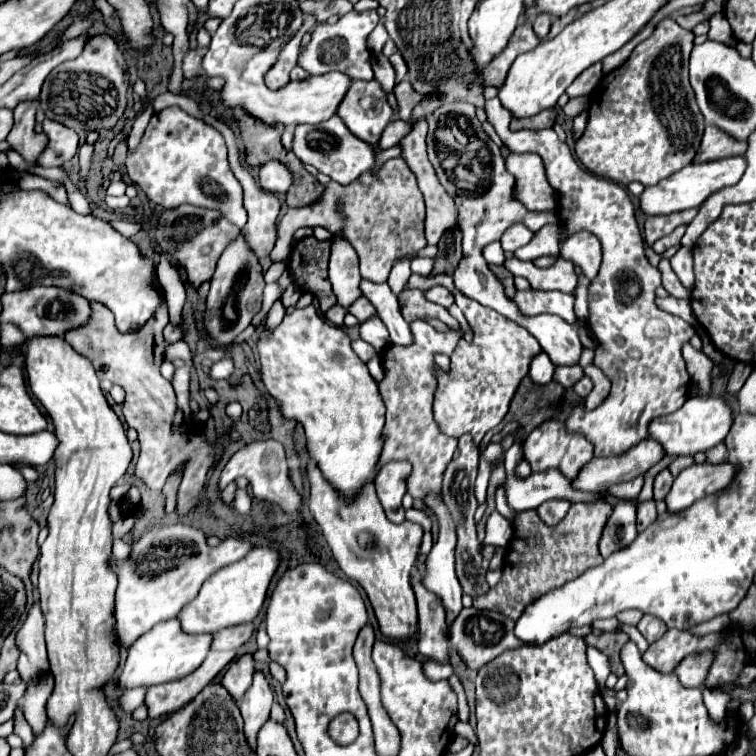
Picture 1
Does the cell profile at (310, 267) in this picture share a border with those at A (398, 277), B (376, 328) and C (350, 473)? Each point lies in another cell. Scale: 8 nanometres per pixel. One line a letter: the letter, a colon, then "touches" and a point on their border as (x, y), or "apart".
A: apart
B: apart
C: touches (318, 311)

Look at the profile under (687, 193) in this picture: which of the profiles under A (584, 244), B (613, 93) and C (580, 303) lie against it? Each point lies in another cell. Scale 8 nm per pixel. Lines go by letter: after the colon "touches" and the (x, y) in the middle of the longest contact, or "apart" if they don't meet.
A: apart
B: touches (670, 175)
C: apart

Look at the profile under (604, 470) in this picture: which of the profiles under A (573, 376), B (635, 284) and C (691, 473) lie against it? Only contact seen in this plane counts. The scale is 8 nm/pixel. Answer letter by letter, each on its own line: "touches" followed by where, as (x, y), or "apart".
A: apart
B: touches (623, 452)
C: apart

